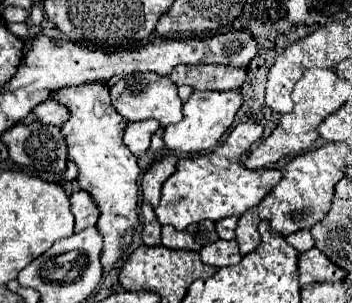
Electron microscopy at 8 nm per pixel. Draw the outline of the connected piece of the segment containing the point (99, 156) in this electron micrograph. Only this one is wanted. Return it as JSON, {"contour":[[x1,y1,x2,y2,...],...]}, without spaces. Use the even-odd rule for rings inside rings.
{"contour":[[104,83,96,85,80,85,76,89,62,89,60,93,54,93,52,99,62,101,68,105,72,117,62,125,62,133,66,137,68,145,68,157,78,165,78,183,82,189,86,189,100,207,100,219,96,227,100,227,100,233,104,237,104,249,102,249,102,265,104,271,110,271,120,255,124,253,122,245,122,233,132,231,138,227,138,163,136,157,128,151,128,147,122,141,124,129,128,121,112,107,110,93]]}

